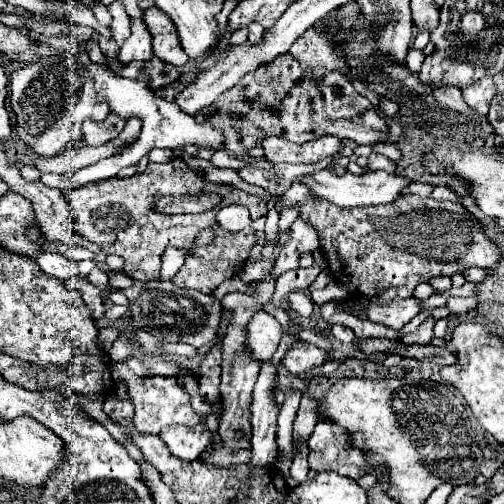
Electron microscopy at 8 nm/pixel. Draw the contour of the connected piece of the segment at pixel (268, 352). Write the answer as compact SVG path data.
M256 312L248 324L248 348L252 350L254 358L270 360L276 352L280 342L282 326L280 322L268 312Z

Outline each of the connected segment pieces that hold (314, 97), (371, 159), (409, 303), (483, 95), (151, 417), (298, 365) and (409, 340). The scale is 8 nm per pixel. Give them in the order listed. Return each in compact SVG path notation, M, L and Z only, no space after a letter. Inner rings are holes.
M290 54L278 56L278 60L248 72L212 106L200 110L194 120L222 130L224 148L232 158L244 158L246 152L256 146L256 140L260 144L264 136L282 136L294 144L304 144L326 134L356 144L390 142L390 124L386 116L378 114L370 100L360 96L346 76L330 72L320 84L314 84L310 74L306 74Z
M372 152L368 156L368 170L386 170L386 172L394 174L396 172L396 162L392 162L390 158L386 158L384 154Z
M416 296L396 300L392 304L384 304L384 306L380 306L380 304L368 304L366 306L368 320L386 324L394 330L402 330L420 310L422 310L422 300Z
M484 76L470 88L464 88L462 94L464 94L464 100L468 102L468 106L478 110L480 114L488 114L490 100L496 96L496 86L494 86L492 76Z
M114 364L112 380L114 380L114 384L126 382L128 392L130 392L130 400L132 400L132 404L136 408L134 426L140 432L158 434L164 426L170 426L170 424L196 426L196 424L202 422L202 418L194 412L194 408L190 404L186 388L182 388L182 384L178 384L178 380L174 380L174 376L150 376L150 378L146 378L146 376L136 376L134 372Z
M300 340L298 344L294 344L288 354L282 358L282 364L288 368L290 374L294 376L302 376L308 374L314 368L320 368L322 364L328 362L330 352L324 348L318 348L312 342L304 342Z
M428 318L420 324L420 328L412 334L406 334L402 340L406 340L406 344L430 344L432 340L432 328L434 328L434 318Z

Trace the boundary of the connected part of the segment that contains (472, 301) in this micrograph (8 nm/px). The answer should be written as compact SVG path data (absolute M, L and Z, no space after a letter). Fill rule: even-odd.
M450 296L448 302L446 302L446 306L450 308L450 312L452 312L454 316L460 316L460 314L466 314L466 312L470 312L470 310L476 310L476 308L478 308L476 304L478 304L478 298L476 298L476 296L470 296L470 298Z

